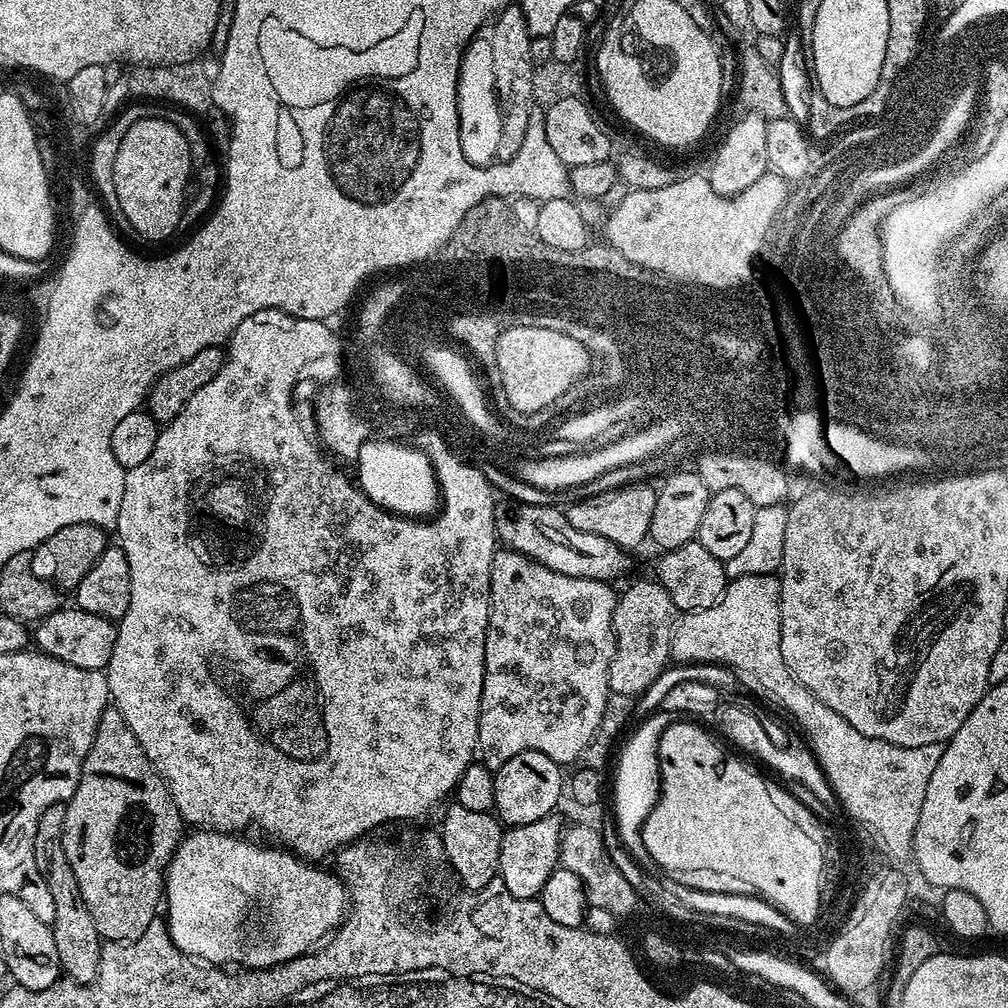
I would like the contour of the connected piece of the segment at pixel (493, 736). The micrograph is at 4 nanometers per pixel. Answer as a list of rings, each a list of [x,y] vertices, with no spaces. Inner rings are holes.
[[[501,547],[494,554],[494,562],[490,570],[490,602],[488,603],[488,629],[486,630],[486,662],[484,663],[484,681],[482,682],[482,702],[480,703],[480,717],[478,718],[478,738],[476,747],[479,759],[490,769],[501,768],[514,754],[523,752],[541,752],[546,754],[555,764],[567,766],[575,765],[579,755],[595,736],[602,712],[608,698],[608,675],[610,662],[614,658],[616,649],[616,635],[614,634],[614,606],[616,605],[617,589],[612,589],[611,583],[590,578],[570,578],[566,574],[558,574],[538,562],[534,562],[521,552],[512,548]]]

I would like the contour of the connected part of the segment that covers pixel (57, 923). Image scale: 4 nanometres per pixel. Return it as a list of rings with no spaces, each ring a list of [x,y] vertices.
[[[55,803],[42,812],[34,834],[34,862],[50,886],[50,895],[54,898],[54,922],[50,926],[54,934],[54,946],[58,946],[58,962],[61,973],[75,984],[88,984],[100,969],[100,949],[102,941],[86,902],[78,890],[78,881],[74,879],[74,870],[66,862],[66,850],[62,850],[62,828],[65,826],[65,803]]]

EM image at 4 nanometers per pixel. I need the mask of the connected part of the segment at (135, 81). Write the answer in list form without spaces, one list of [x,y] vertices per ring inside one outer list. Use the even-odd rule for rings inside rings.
[[[196,48],[196,52],[192,52],[192,56],[188,56],[188,60],[171,64],[170,67],[142,67],[140,65],[127,67],[123,71],[126,73],[109,79],[105,109],[116,110],[127,100],[147,100],[148,98],[170,102],[169,105],[193,114],[201,114],[200,112],[211,109],[213,105],[212,82],[216,79],[219,69],[219,59],[211,51],[199,50],[199,48]]]

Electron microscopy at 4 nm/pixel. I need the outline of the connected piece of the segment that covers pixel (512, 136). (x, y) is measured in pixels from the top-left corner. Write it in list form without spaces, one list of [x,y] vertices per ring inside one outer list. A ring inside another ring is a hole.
[[[509,3],[508,7],[500,9],[491,21],[490,39],[494,48],[495,81],[497,82],[497,98],[500,100],[502,118],[502,142],[499,143],[498,152],[501,161],[513,160],[518,150],[524,144],[528,123],[534,118],[534,67],[531,62],[531,42],[533,35],[528,31],[526,18],[522,14],[519,3]]]

